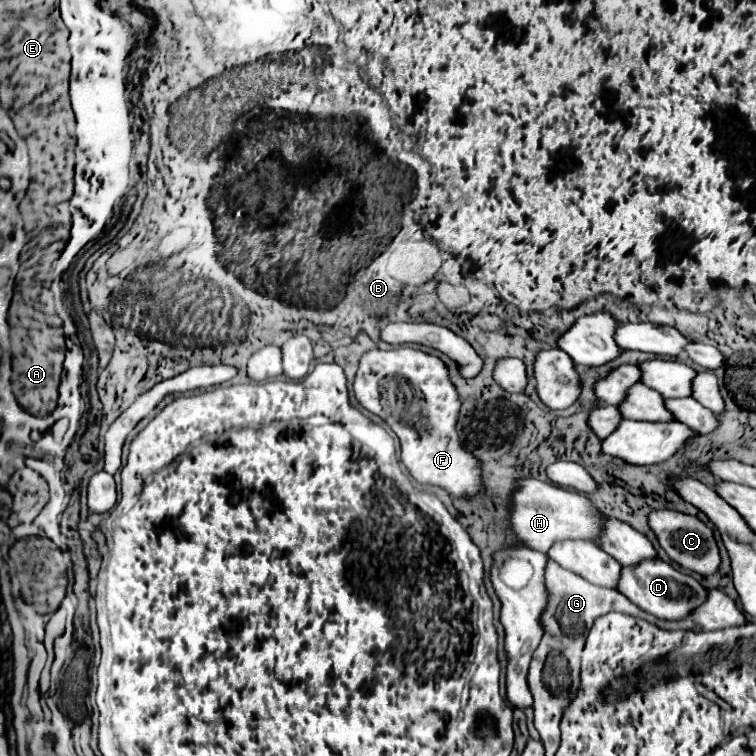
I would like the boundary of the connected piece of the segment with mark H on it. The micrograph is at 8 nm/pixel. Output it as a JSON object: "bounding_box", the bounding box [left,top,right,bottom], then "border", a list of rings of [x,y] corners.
{"bounding_box":[512,478,606,552],"border":[[[524,478],[514,494],[512,526],[518,540],[532,550],[548,552],[548,548],[560,540],[596,540],[604,532],[604,522],[606,516],[590,502],[588,496],[540,482],[536,478]]]}

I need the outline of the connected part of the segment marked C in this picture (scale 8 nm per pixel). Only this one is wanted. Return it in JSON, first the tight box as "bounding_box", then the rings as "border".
{"bounding_box":[650,510,720,576],"border":[[[656,510],[650,514],[650,524],[652,524],[654,534],[658,536],[660,546],[682,568],[688,568],[688,570],[704,574],[704,576],[718,572],[720,550],[718,550],[712,528],[708,528],[700,518],[684,514],[684,512],[676,512],[676,510]]]}

